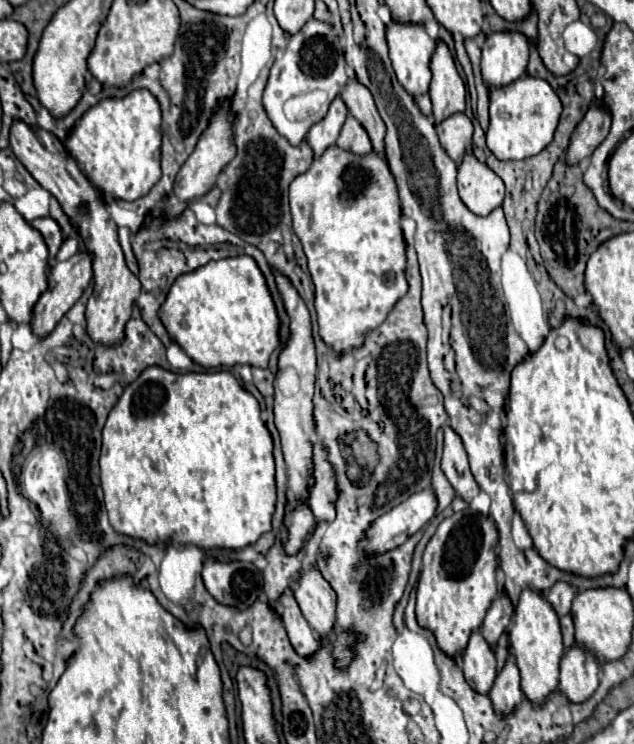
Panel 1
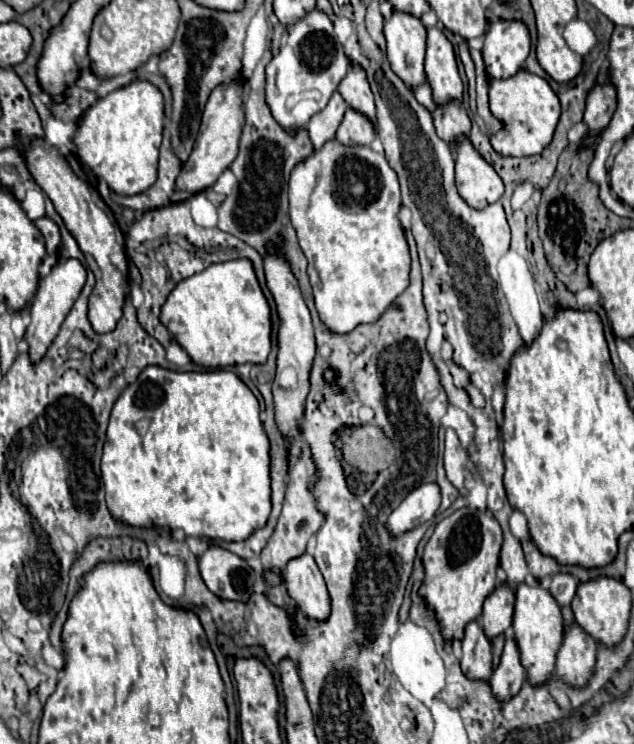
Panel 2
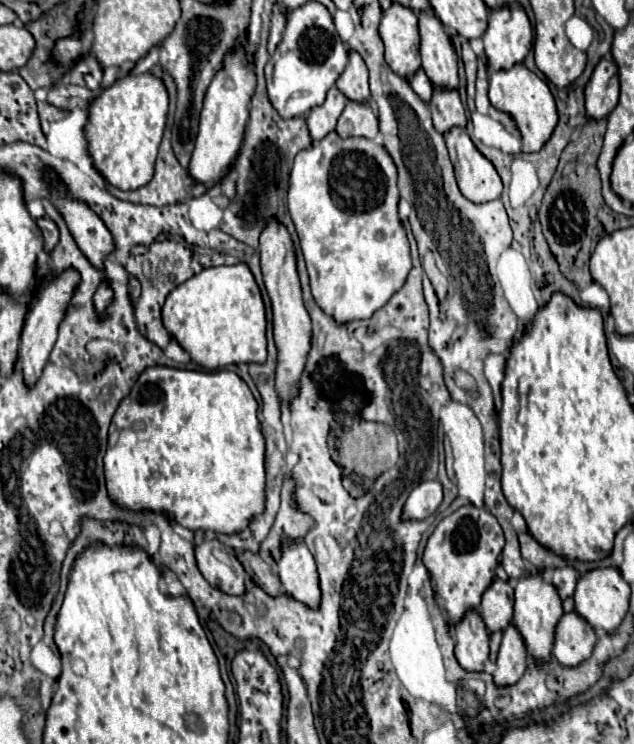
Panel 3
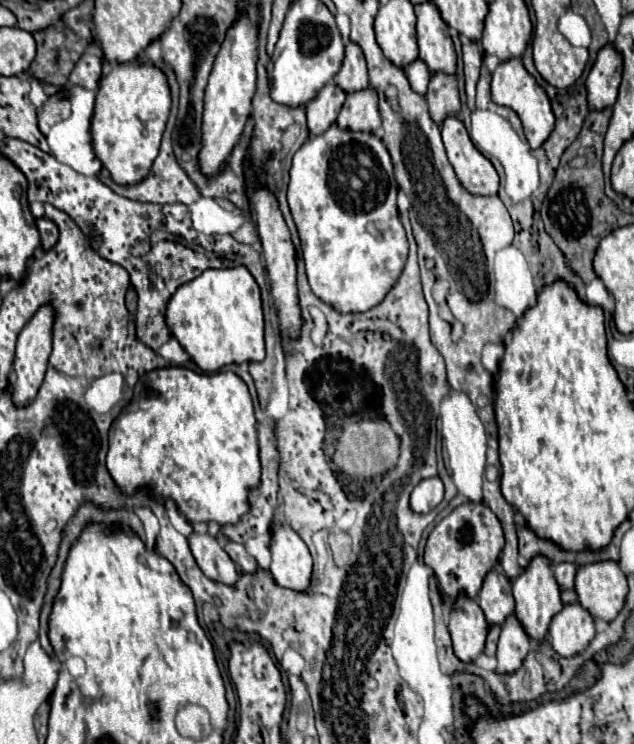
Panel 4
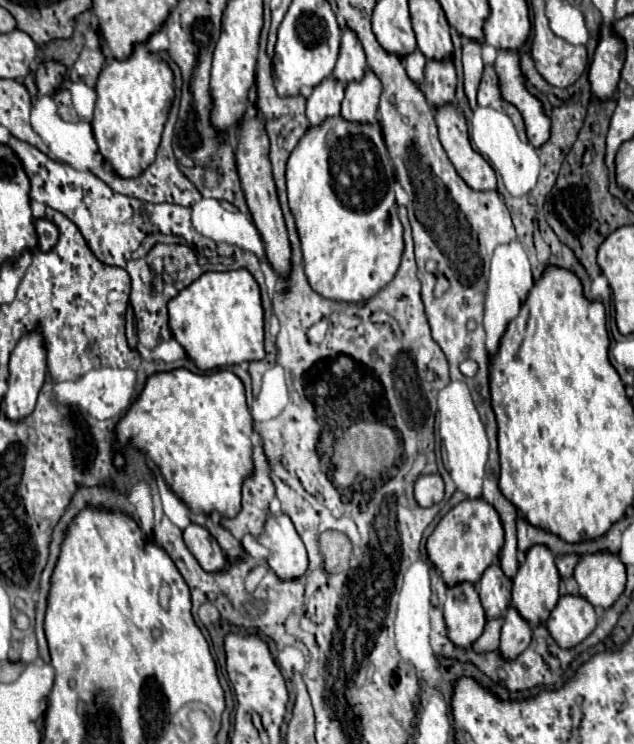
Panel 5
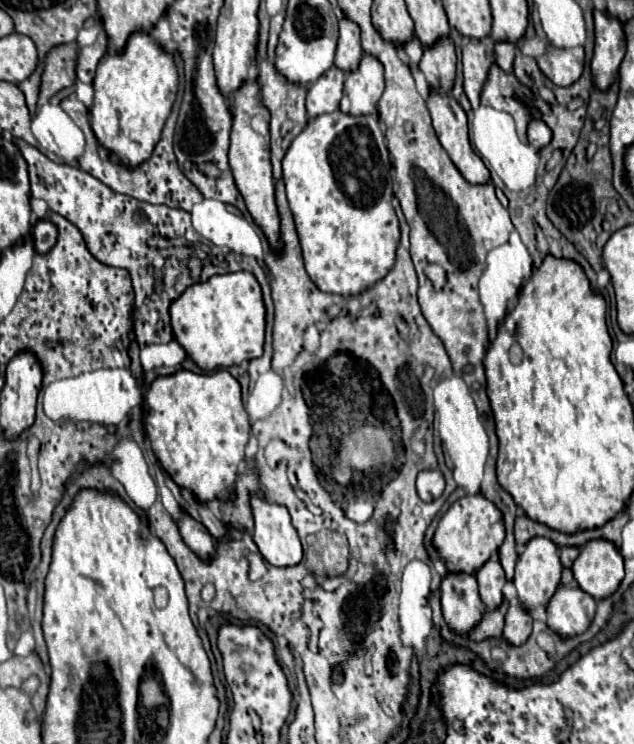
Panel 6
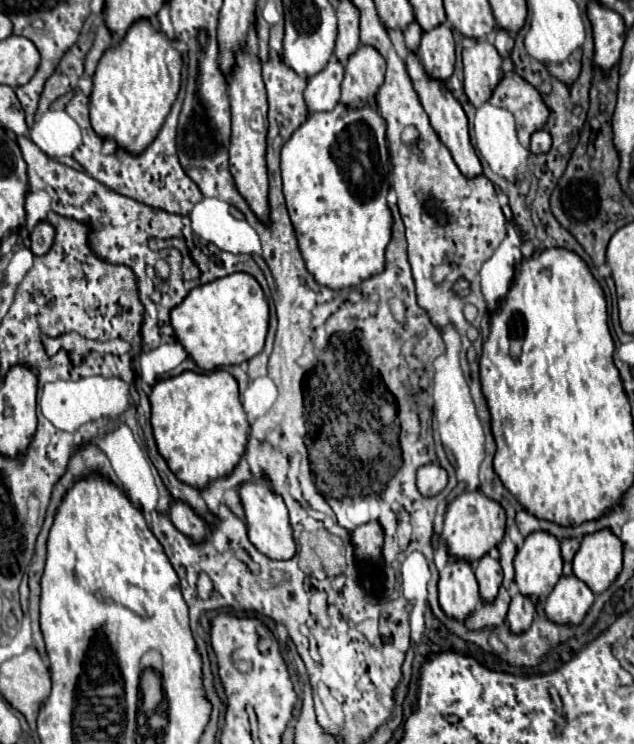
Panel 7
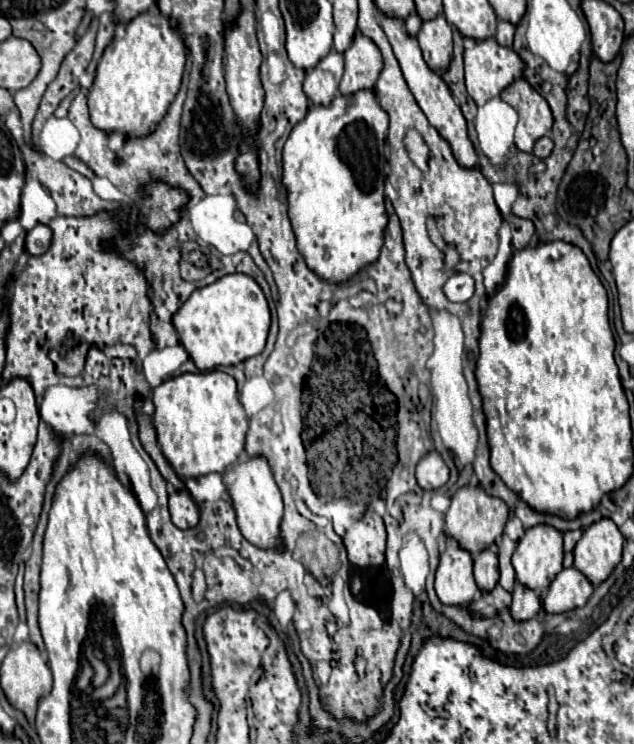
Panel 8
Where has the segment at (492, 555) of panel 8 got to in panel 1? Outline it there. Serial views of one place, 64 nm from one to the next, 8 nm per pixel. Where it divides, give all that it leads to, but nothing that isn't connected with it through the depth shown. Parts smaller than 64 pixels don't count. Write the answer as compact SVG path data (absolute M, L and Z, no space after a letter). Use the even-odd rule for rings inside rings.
M500 592L500 594L492 600L492 604L490 604L488 612L486 612L486 618L484 618L482 626L480 626L482 636L486 638L486 642L488 642L492 648L496 646L500 634L508 628L508 624L510 624L510 620L512 620L512 614L514 614L514 606L512 606L508 594L506 594L506 592Z

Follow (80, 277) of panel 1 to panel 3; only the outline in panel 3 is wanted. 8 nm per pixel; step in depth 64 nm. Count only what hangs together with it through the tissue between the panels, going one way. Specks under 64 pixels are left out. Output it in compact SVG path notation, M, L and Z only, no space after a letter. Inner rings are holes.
M66 270L64 274L60 274L58 278L50 280L48 284L44 284L44 286L36 292L36 298L38 298L38 300L36 300L36 304L32 306L30 316L28 316L28 320L26 320L24 328L22 328L20 346L18 346L18 366L20 366L20 370L22 370L24 384L26 384L28 388L32 388L32 386L38 382L38 378L40 378L40 374L42 374L46 362L48 362L48 356L50 356L50 352L52 352L52 348L54 348L54 342L56 342L58 324L60 324L62 318L64 318L64 310L66 310L66 306L68 306L68 302L70 302L70 298L72 298L72 292L74 292L78 280L80 280L80 276L76 274L76 270Z

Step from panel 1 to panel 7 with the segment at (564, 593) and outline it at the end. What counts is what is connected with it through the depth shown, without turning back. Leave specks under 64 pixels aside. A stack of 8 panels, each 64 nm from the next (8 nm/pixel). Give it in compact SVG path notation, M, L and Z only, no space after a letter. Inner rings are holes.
M568 538L568 540L562 540L562 558L564 560L572 560L576 550L580 546L580 538Z

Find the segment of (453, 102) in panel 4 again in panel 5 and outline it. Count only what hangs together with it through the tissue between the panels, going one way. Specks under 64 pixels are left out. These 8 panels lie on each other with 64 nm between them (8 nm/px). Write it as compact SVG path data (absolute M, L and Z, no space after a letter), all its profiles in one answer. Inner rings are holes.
M450 56L444 60L426 60L424 76L428 84L424 96L432 108L442 106L446 102L454 102L456 70Z

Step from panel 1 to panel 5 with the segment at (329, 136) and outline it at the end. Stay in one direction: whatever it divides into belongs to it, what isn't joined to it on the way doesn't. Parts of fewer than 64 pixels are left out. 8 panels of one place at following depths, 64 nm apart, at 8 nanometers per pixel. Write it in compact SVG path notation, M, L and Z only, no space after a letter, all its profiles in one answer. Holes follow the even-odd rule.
M334 76L324 78L308 96L306 102L306 116L310 124L320 124L328 116L336 116L340 112L340 102L344 98L344 82L336 80Z

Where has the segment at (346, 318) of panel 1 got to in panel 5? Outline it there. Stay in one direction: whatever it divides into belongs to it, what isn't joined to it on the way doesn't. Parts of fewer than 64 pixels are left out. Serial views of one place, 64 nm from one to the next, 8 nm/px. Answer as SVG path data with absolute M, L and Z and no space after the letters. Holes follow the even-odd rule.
M330 116L322 124L310 126L286 162L286 186L290 210L302 242L306 276L320 296L364 302L392 280L400 266L404 240L394 200L394 166L384 146L382 132L374 124Z

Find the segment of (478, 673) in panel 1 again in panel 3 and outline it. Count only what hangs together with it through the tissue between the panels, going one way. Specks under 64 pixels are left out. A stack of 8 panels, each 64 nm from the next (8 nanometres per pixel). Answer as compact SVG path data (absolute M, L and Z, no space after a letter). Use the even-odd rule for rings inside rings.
M472 608L460 622L454 624L456 632L456 660L464 670L482 670L482 662L488 658L488 628L482 614Z

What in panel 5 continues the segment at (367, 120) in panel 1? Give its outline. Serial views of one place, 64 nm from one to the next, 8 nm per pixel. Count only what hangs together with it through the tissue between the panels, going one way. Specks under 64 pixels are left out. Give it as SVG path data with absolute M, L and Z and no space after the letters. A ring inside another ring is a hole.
M348 26L342 28L342 42L340 42L340 54L334 68L334 78L340 78L344 84L356 78L362 78L366 70L366 58L364 50L360 46L360 40L354 30Z

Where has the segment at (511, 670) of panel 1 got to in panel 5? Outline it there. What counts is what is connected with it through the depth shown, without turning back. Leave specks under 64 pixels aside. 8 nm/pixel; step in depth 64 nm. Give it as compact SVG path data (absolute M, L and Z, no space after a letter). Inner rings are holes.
M510 604L508 612L506 612L506 618L504 618L498 652L504 658L516 658L516 654L520 654L522 650L528 648L530 640L532 640L530 622L520 616L520 612L516 610L514 604Z

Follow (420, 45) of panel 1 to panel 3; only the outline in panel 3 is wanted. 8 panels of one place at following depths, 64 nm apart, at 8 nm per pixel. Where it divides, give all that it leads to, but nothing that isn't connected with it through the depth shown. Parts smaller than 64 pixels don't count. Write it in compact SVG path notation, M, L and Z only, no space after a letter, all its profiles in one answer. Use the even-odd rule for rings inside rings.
M392 2L392 6L382 12L378 32L380 32L380 38L384 42L384 56L386 56L388 66L392 70L396 70L396 74L400 74L402 78L410 78L420 68L420 48L418 48L420 46L420 36L418 36L416 14L408 6Z

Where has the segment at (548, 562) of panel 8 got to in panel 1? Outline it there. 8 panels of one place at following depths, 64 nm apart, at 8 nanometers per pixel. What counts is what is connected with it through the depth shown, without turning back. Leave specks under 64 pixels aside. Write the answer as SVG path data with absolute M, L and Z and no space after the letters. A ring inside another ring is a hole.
M524 590L520 594L518 606L512 616L510 626L510 646L520 668L522 676L522 692L532 702L540 704L544 698L556 690L558 686L558 662L564 652L562 632L560 632L560 618L552 604L544 598L538 590Z

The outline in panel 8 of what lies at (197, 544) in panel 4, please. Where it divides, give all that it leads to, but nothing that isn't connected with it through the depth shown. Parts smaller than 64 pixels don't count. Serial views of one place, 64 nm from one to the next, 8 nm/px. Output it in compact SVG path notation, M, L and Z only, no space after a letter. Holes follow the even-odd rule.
M186 488L170 492L168 508L170 508L172 522L180 530L186 530L188 526L196 526L196 522L198 522L198 506L194 504L194 500L192 500L192 496L190 496L190 492Z

